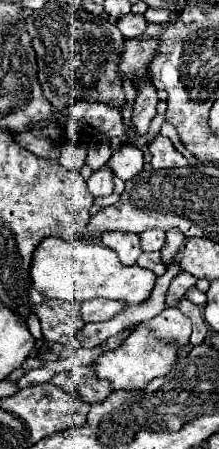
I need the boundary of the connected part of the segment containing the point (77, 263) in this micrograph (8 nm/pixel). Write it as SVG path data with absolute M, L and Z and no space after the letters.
M58 237L42 239L32 253L30 263L30 277L32 285L50 299L64 299L64 301L88 301L88 299L120 299L128 307L138 305L150 297L150 291L154 287L156 275L150 269L142 269L138 265L122 265L118 255L102 245L102 243L90 243L84 239L78 241L66 241Z

